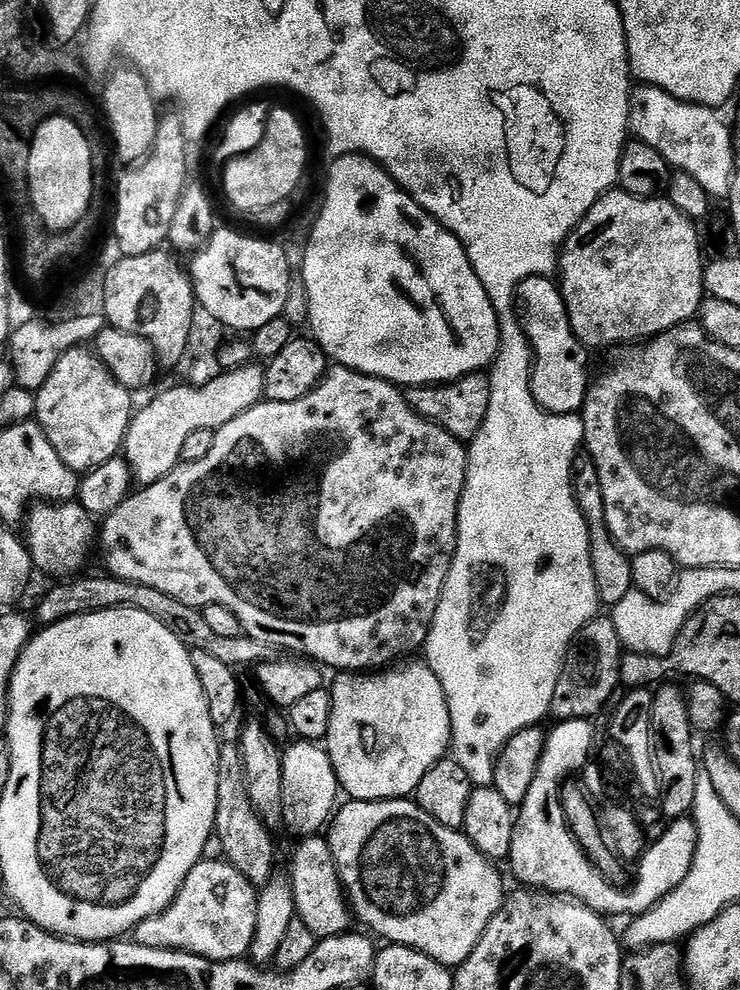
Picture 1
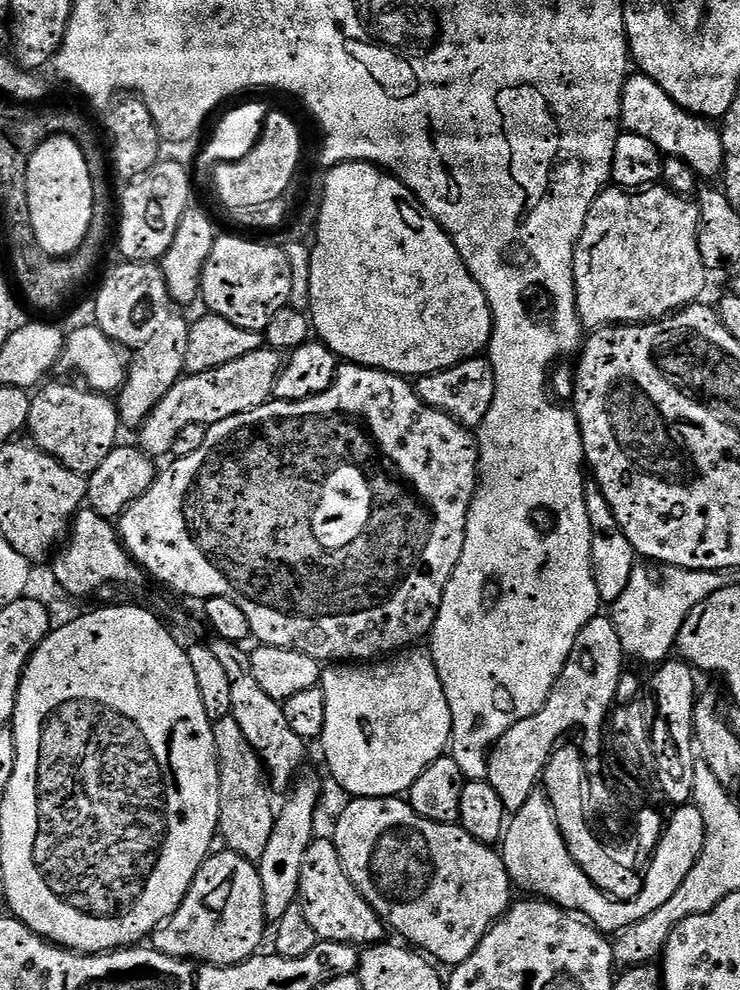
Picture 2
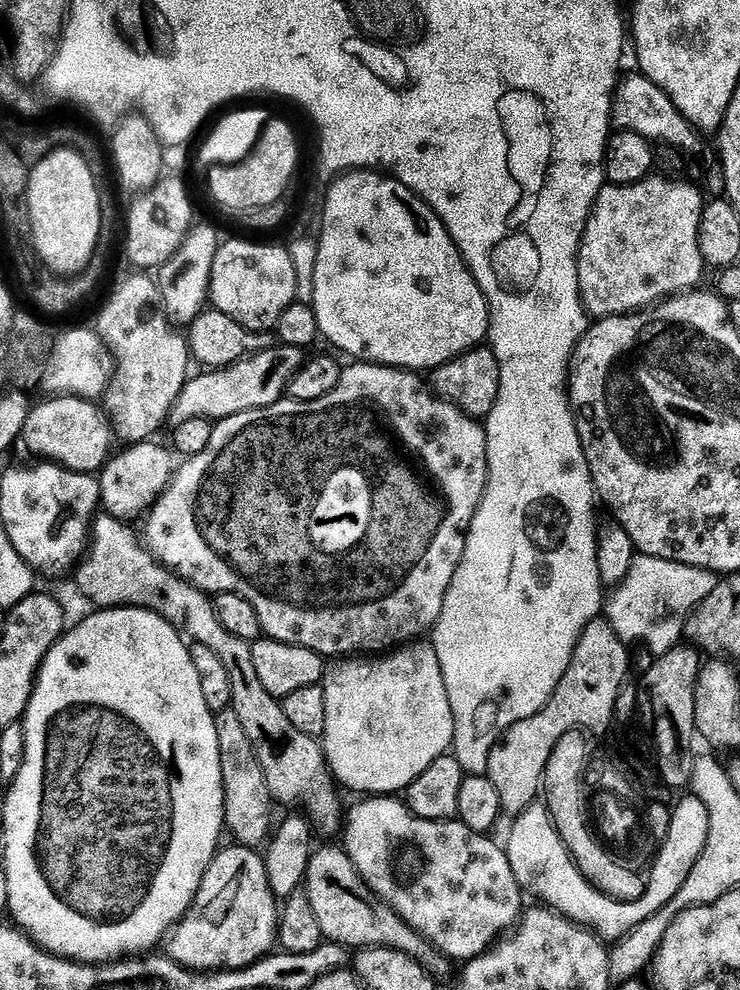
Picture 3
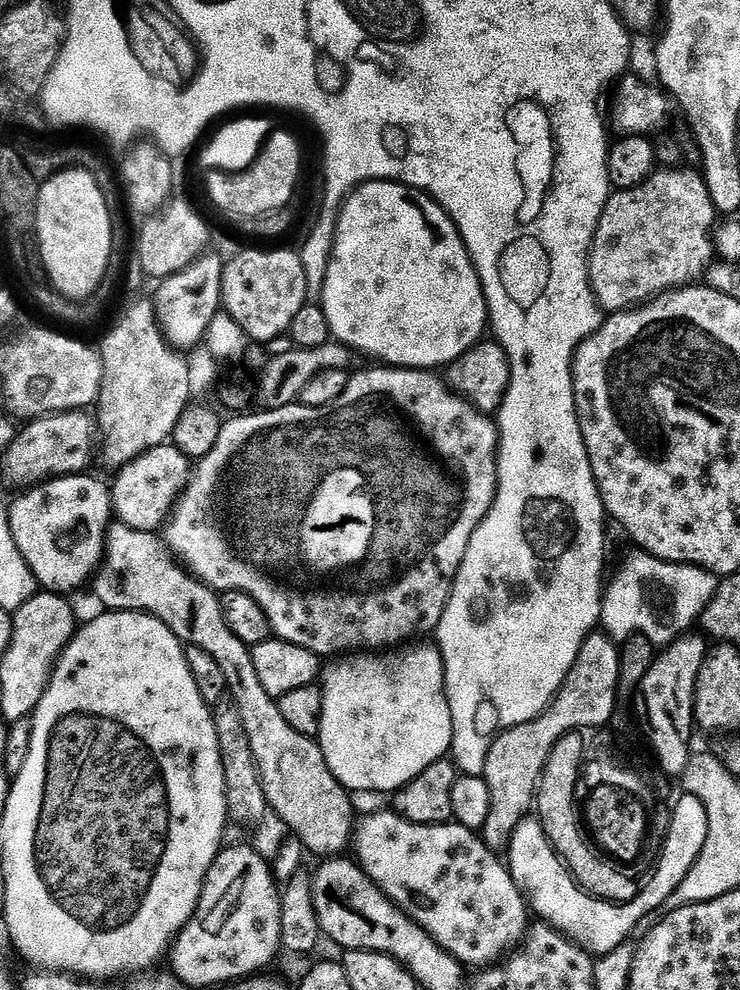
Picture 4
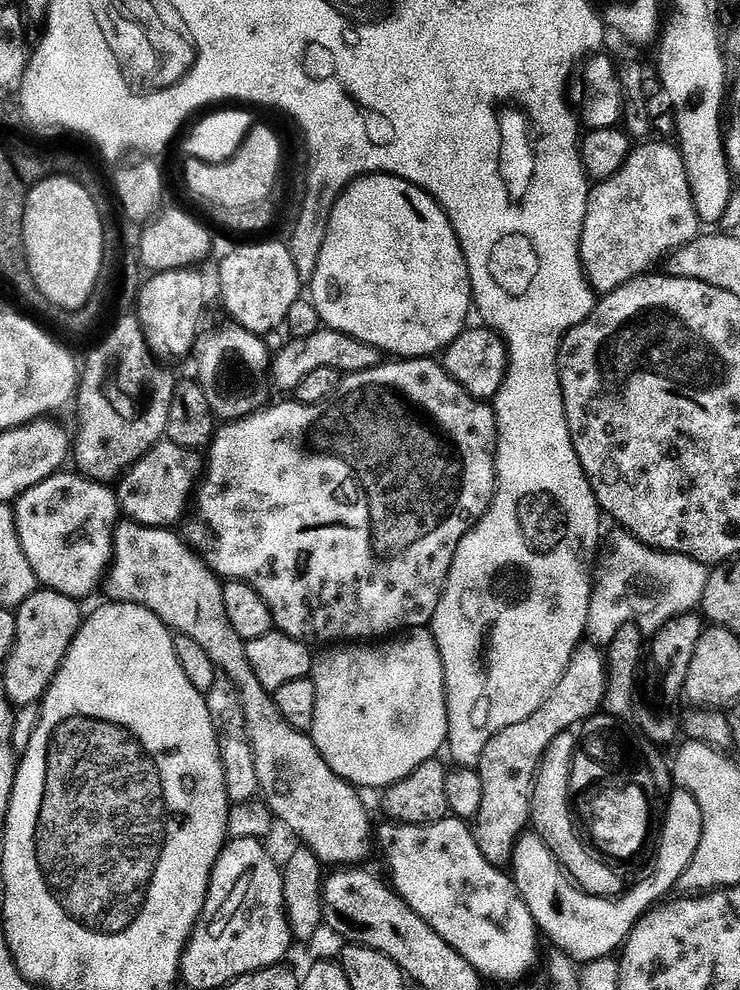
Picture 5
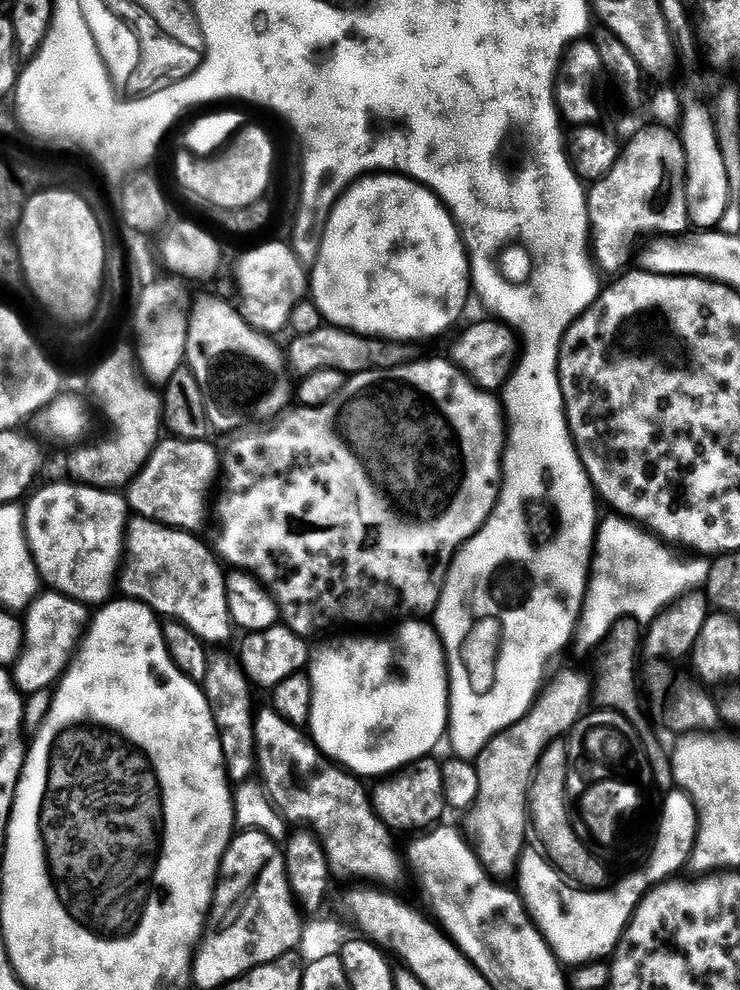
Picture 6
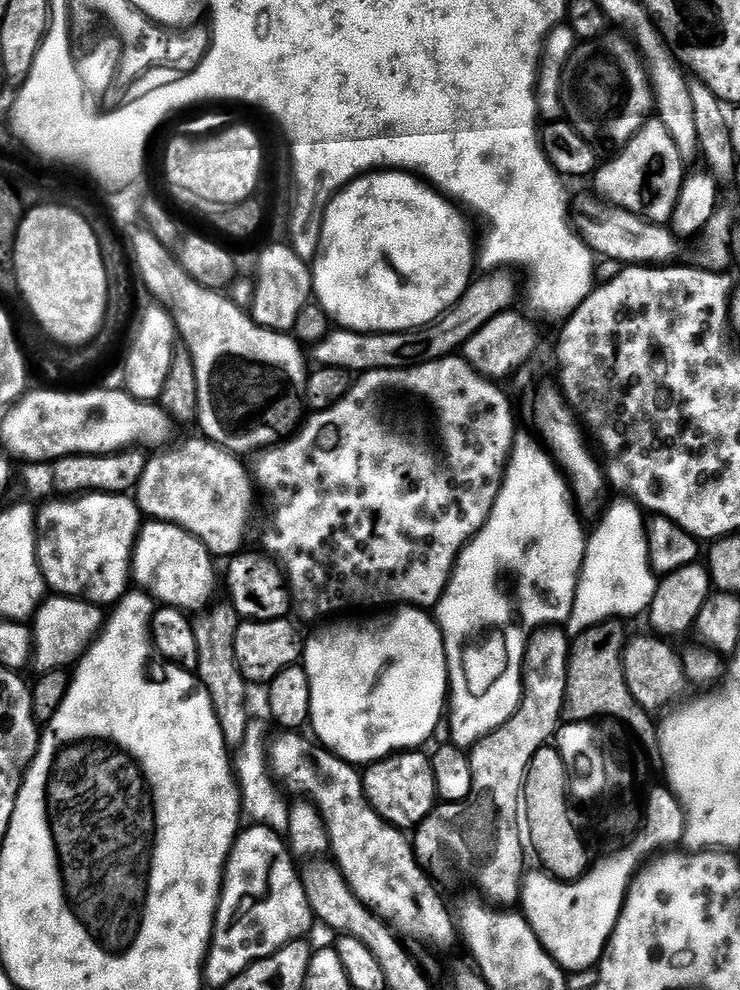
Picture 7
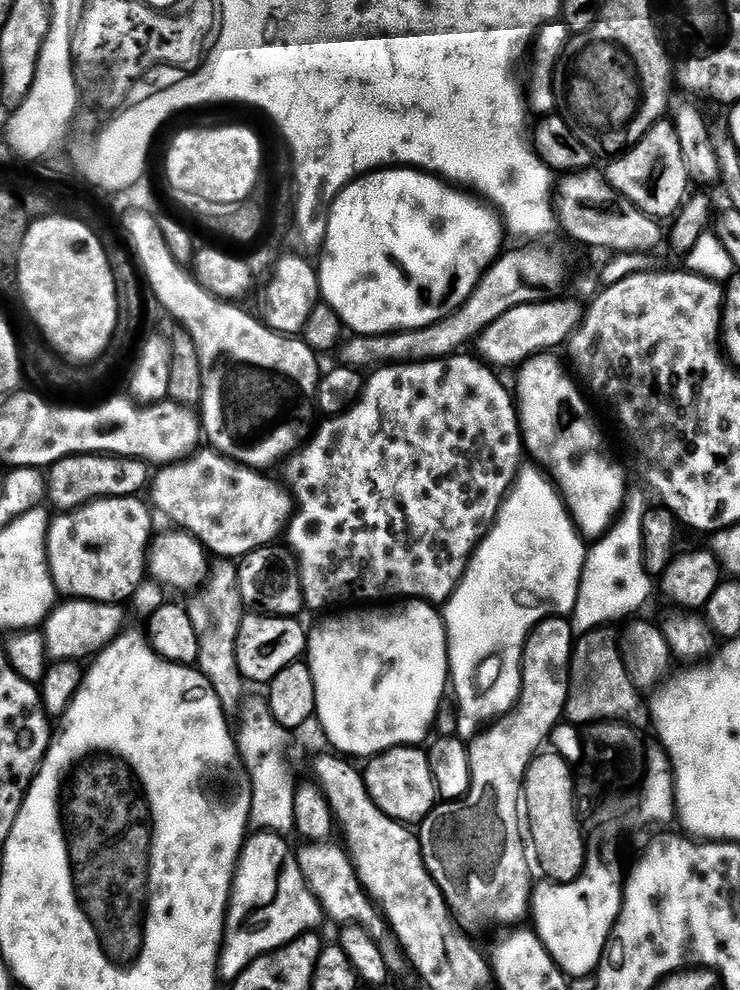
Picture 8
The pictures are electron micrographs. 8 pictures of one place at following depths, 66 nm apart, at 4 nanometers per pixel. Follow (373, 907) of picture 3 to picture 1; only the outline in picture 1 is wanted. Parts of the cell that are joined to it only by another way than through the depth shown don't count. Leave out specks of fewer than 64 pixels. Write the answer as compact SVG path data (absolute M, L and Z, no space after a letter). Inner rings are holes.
M304 842L292 856L292 872L290 879L294 898L296 899L296 914L318 938L325 936L341 936L349 931L354 924L354 916L350 911L349 901L343 884L340 882L340 871L332 857L332 849L323 843ZM353 920L353 924L352 924Z

